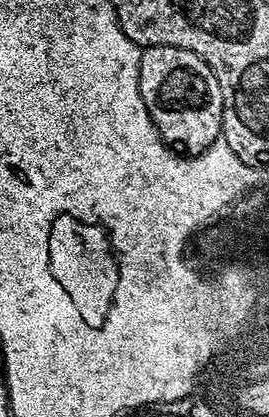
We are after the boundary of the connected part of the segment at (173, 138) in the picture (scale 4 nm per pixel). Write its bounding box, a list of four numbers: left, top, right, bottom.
[140,46,222,154]

